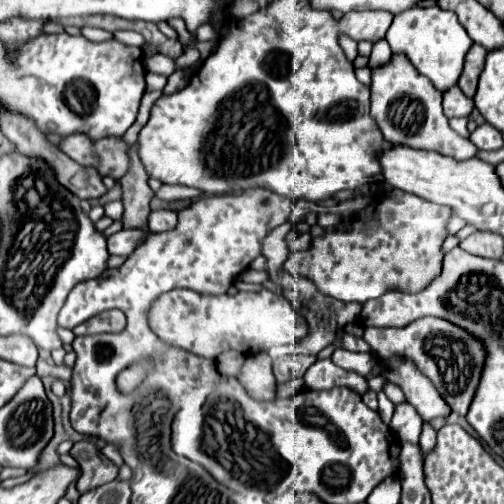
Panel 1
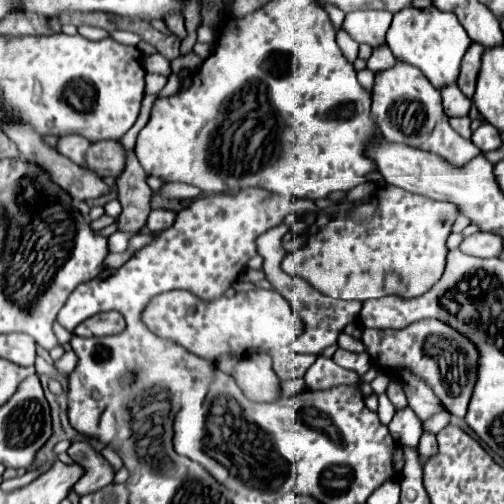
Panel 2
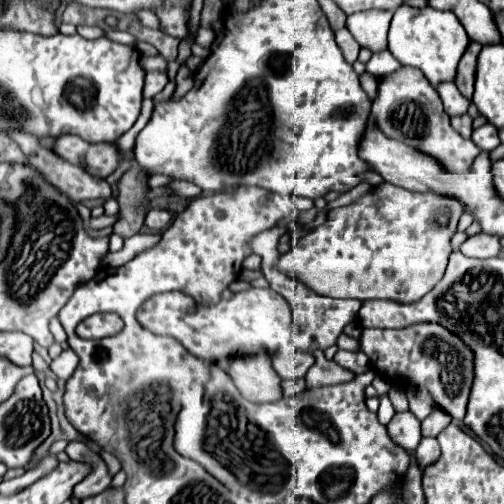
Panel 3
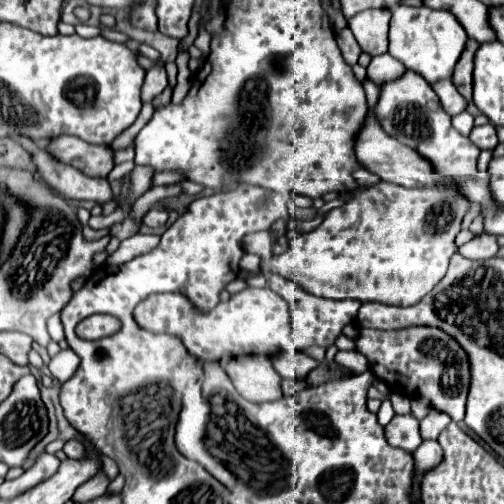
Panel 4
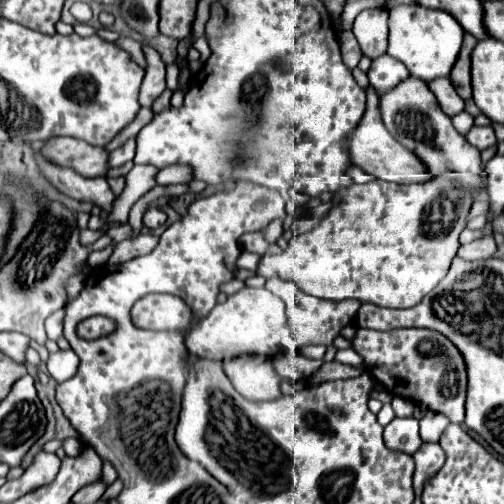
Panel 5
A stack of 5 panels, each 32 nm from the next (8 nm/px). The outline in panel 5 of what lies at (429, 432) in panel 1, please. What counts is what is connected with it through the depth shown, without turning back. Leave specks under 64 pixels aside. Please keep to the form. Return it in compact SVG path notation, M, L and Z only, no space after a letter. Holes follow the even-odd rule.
M424 442L416 450L416 454L412 458L416 462L416 470L414 470L414 492L418 496L422 492L424 482L442 468L442 464L444 464L444 450L436 442Z

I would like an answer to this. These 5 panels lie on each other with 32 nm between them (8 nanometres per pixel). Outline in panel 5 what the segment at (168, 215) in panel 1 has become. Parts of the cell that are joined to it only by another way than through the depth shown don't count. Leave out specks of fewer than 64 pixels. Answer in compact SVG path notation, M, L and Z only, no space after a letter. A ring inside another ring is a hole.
M150 206L148 212L144 214L144 220L142 222L148 228L158 228L158 226L162 226L166 222L166 214L158 206Z

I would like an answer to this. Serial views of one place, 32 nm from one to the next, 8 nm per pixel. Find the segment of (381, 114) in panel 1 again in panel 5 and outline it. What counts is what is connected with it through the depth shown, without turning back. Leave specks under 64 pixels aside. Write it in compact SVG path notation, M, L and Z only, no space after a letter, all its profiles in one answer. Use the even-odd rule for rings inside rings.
M408 76L392 90L384 92L384 96L380 96L378 108L386 130L400 144L410 148L428 166L428 170L436 174L436 178L428 184L418 186L398 186L392 182L376 180L368 184L352 184L350 188L336 192L338 204L320 220L320 224L310 232L296 234L282 254L262 258L258 264L258 274L264 278L280 276L294 282L300 290L324 300L338 302L354 298L388 308L416 306L446 276L452 256L458 252L458 234L464 228L466 214L472 204L468 188L482 184L478 176L482 172L480 150L468 144L468 140L456 132L428 84L416 76Z

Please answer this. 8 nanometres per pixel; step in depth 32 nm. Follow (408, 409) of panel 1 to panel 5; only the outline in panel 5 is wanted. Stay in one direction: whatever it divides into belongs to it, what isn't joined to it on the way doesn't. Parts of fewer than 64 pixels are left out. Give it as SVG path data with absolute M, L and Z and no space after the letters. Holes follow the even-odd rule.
M394 418L384 428L384 442L392 450L412 454L422 444L422 438L418 434L418 420L416 418Z

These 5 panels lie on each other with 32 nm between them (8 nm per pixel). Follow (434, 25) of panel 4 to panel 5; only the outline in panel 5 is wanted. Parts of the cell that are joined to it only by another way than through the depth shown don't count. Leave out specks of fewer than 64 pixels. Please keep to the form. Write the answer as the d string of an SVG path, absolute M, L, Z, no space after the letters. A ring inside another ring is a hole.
M394 6L390 8L388 26L388 54L400 60L412 76L420 76L426 82L450 76L464 42L464 30L452 14L424 6Z

